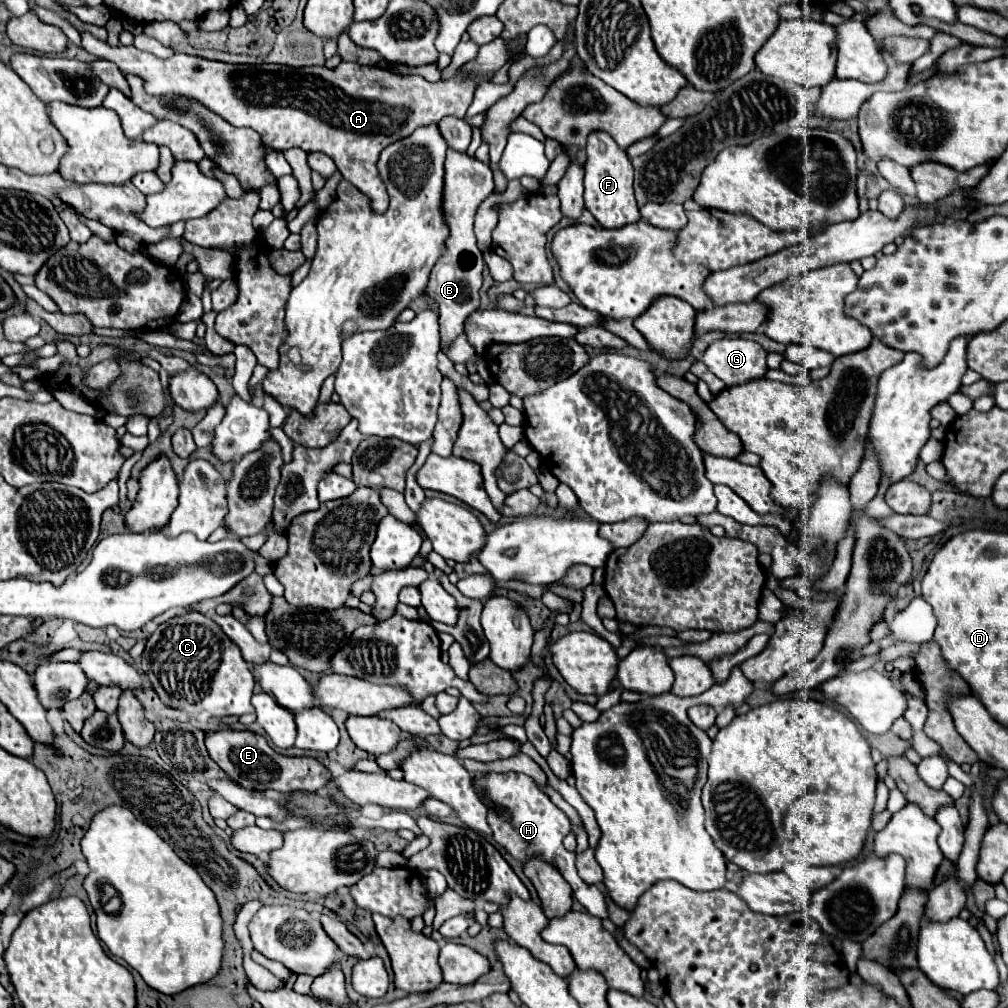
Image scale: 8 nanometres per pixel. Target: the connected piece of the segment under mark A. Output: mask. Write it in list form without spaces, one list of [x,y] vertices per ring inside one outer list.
[[[80,31],[82,47],[100,57],[116,63],[122,73],[134,73],[144,77],[144,89],[150,95],[184,95],[200,101],[210,111],[224,117],[234,127],[250,127],[258,131],[266,147],[274,151],[286,151],[292,147],[300,147],[306,153],[324,153],[334,159],[338,171],[344,179],[348,179],[360,193],[370,199],[374,213],[384,213],[388,209],[388,193],[386,185],[380,179],[376,169],[378,155],[392,141],[400,141],[414,133],[414,129],[438,123],[440,119],[452,115],[464,119],[466,109],[472,103],[474,91],[478,83],[468,81],[468,77],[454,77],[450,81],[430,83],[418,75],[398,77],[392,73],[382,73],[376,67],[366,67],[360,63],[340,63],[336,69],[328,67],[288,67],[288,65],[228,65],[218,61],[208,61],[192,55],[172,55],[168,59],[158,59],[152,53],[138,51],[134,45],[110,45],[108,41],[96,39],[88,31]]]

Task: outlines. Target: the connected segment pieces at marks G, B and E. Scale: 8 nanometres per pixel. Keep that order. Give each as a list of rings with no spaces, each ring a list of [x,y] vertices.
[[[724,337],[714,341],[704,357],[704,365],[724,381],[726,387],[760,379],[766,373],[766,351],[750,339]]]
[[[448,149],[444,161],[444,215],[448,221],[448,241],[446,253],[436,261],[428,285],[424,289],[426,301],[440,311],[440,337],[444,343],[456,339],[464,331],[464,321],[468,313],[474,313],[480,307],[480,287],[482,287],[482,271],[484,261],[482,253],[476,245],[476,235],[472,231],[476,211],[480,203],[492,193],[494,181],[488,165],[480,163],[466,153],[456,153]]]
[[[222,729],[216,733],[206,733],[206,749],[208,755],[220,765],[226,775],[252,791],[266,791],[266,789],[276,789],[276,791],[310,791],[316,793],[330,781],[330,771],[314,757],[286,757],[276,753],[262,735],[256,735],[252,731],[234,731],[234,729]]]

